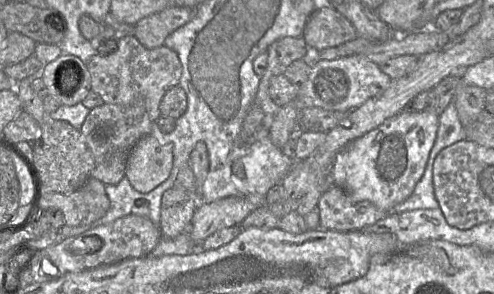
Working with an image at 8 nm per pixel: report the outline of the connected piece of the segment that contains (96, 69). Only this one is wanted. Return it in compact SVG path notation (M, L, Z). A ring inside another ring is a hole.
M134 35L117 41L117 50L109 55L95 55L87 64L91 75L91 90L99 94L104 103L131 105L136 100L144 100L152 122L160 116L160 102L165 93L179 85L182 64L176 52L165 45L154 49L143 46Z

